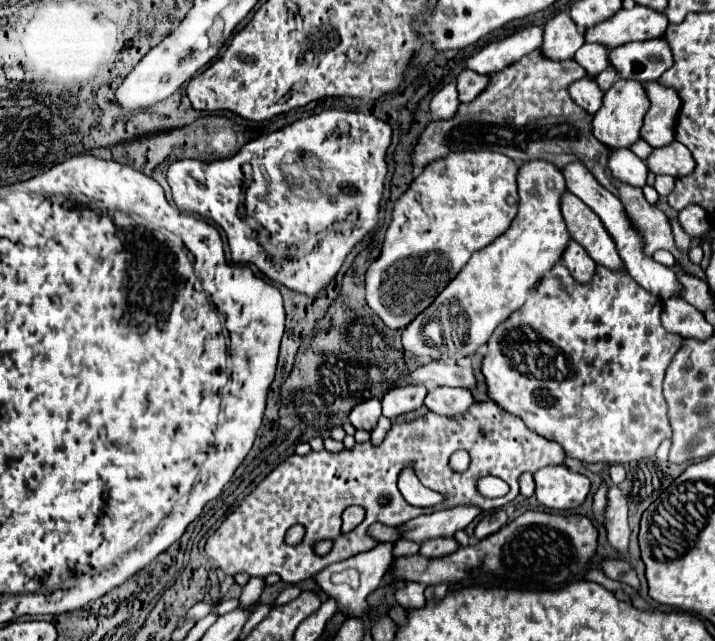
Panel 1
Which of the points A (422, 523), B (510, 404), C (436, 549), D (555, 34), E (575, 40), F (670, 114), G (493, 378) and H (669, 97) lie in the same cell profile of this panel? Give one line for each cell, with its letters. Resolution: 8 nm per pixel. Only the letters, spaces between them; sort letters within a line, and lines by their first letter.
A
B G
C
D E
F H

